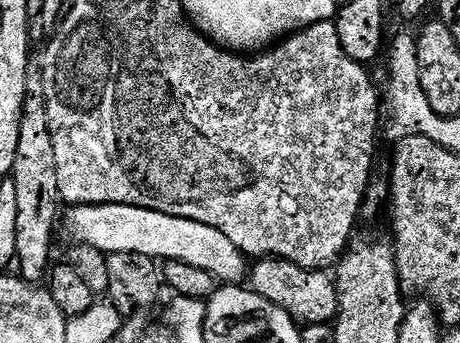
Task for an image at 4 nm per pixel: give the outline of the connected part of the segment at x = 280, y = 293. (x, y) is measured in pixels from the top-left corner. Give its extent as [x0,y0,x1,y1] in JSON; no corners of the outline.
[247,258,337,325]

